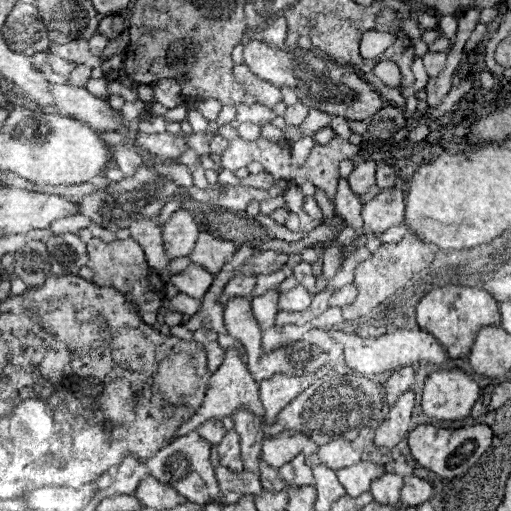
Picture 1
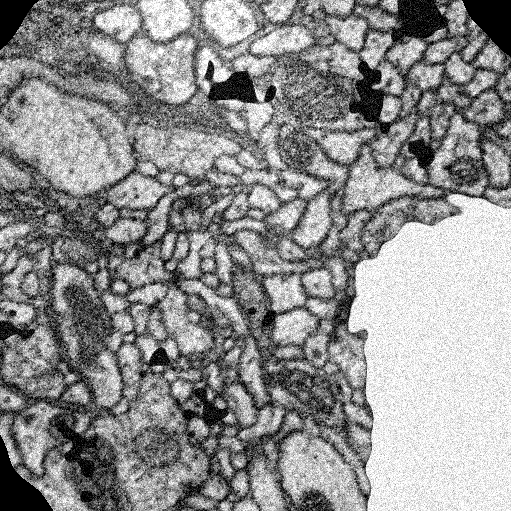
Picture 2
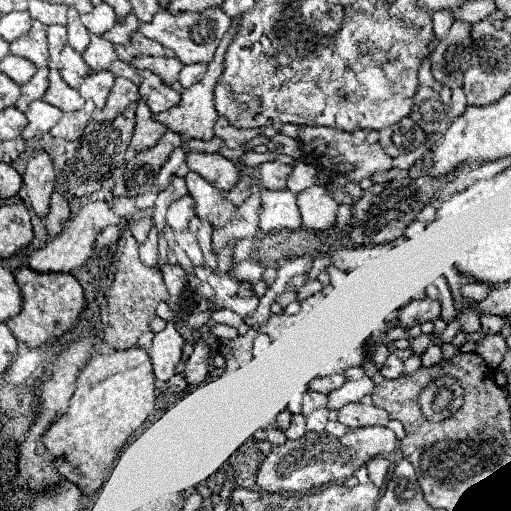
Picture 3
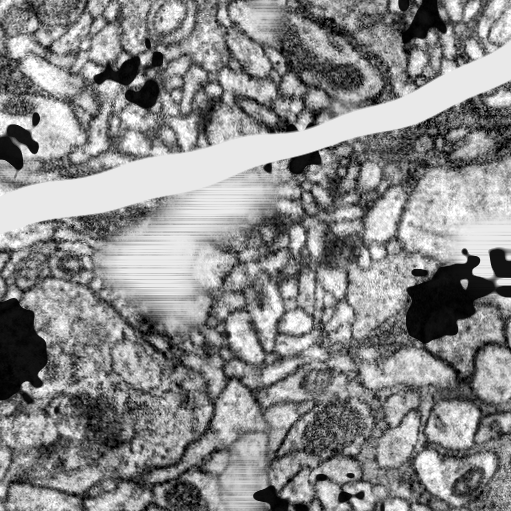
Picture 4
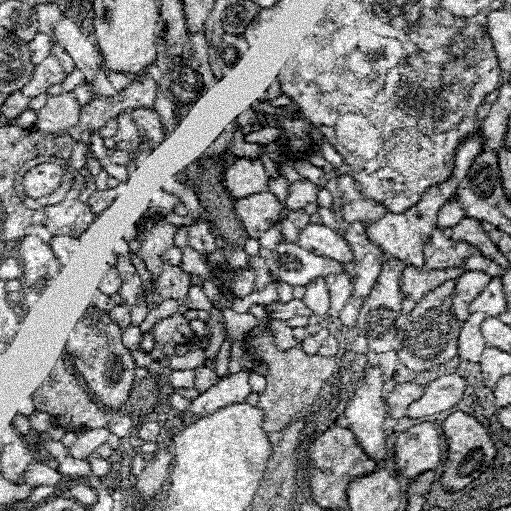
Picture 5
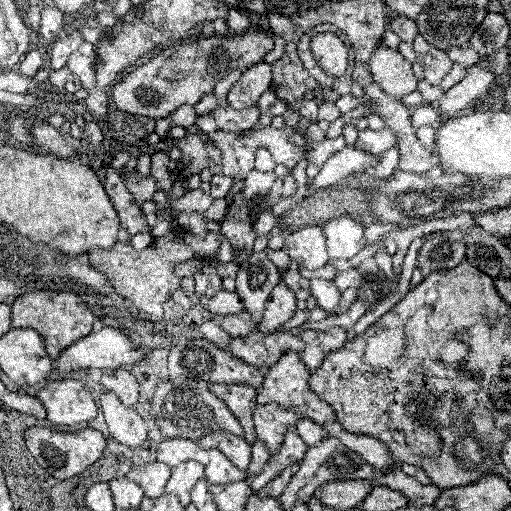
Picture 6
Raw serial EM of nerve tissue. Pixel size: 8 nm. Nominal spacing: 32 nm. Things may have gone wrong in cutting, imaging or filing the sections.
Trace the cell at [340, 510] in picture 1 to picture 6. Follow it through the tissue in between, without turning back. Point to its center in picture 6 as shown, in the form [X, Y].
[167, 506]

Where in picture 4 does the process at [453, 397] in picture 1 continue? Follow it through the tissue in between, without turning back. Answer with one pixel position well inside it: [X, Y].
[453, 424]

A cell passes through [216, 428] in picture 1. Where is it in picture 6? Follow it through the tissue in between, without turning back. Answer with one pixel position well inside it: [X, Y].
[310, 433]

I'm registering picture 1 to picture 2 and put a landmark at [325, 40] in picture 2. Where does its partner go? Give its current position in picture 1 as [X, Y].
[366, 453]

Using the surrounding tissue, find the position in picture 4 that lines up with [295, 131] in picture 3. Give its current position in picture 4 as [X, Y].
[157, 337]

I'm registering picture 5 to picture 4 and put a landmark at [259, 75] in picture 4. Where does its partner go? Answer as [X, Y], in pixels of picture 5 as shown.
[117, 281]

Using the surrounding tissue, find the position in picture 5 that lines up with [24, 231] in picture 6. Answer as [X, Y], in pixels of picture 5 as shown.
[249, 496]

